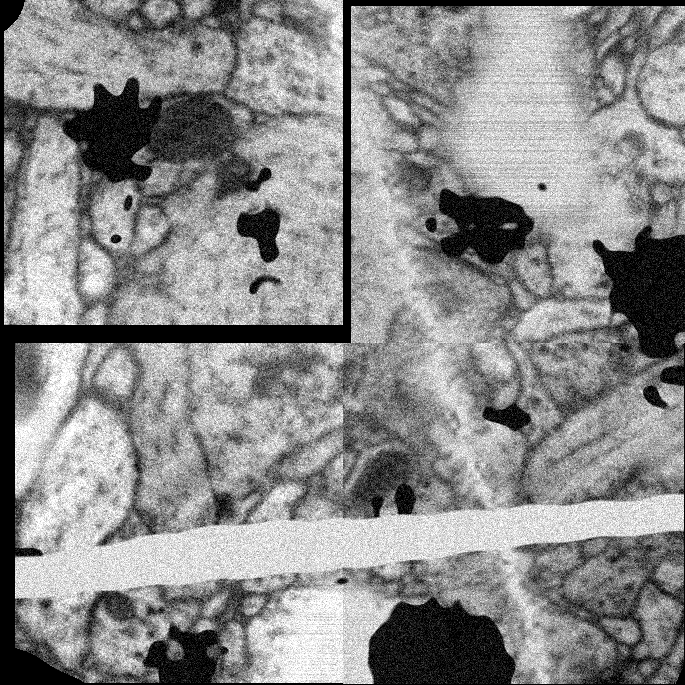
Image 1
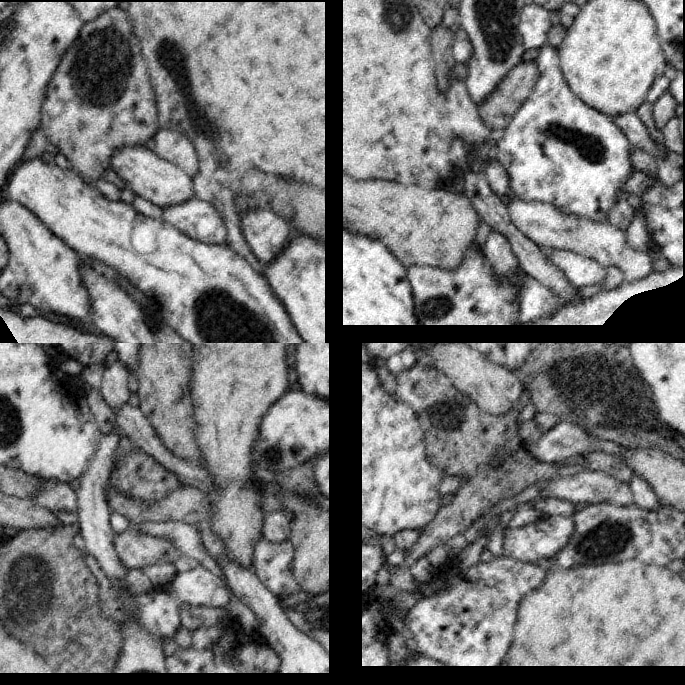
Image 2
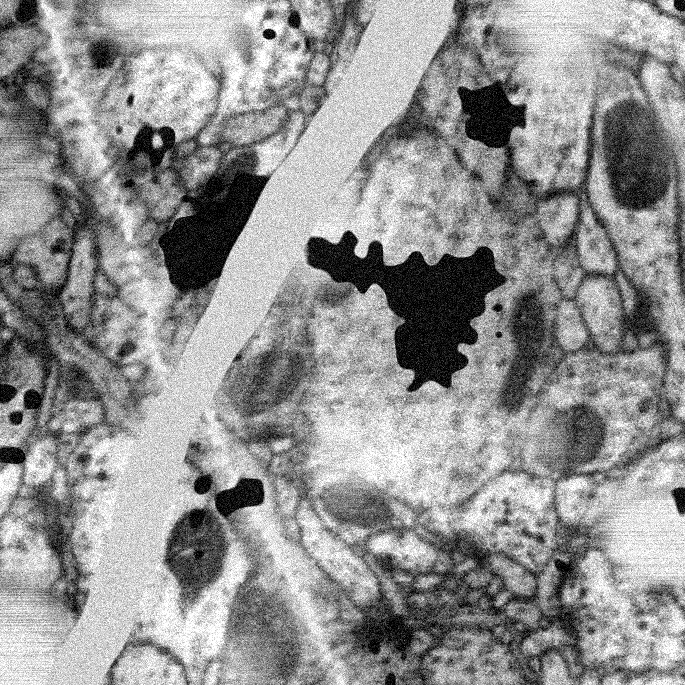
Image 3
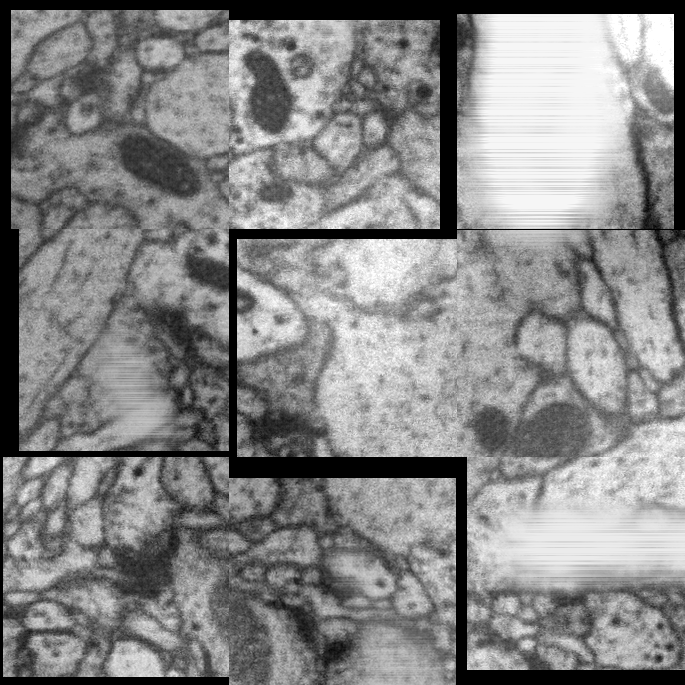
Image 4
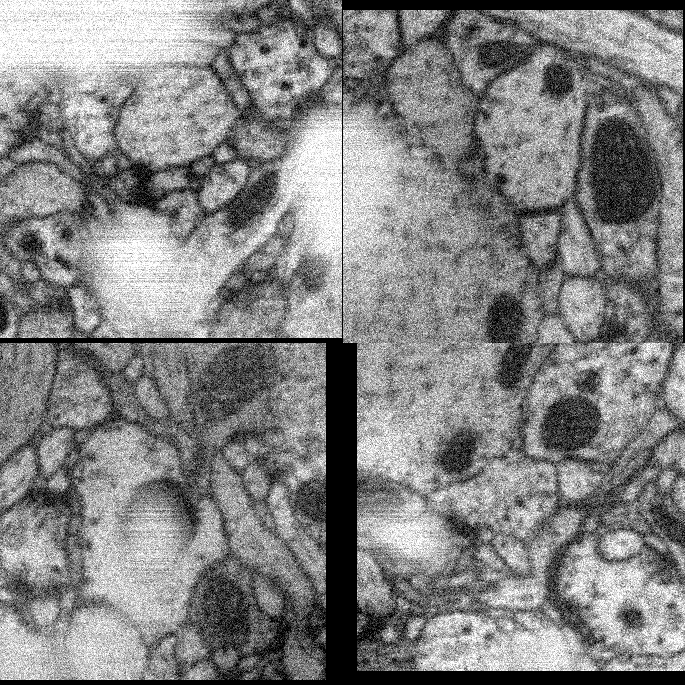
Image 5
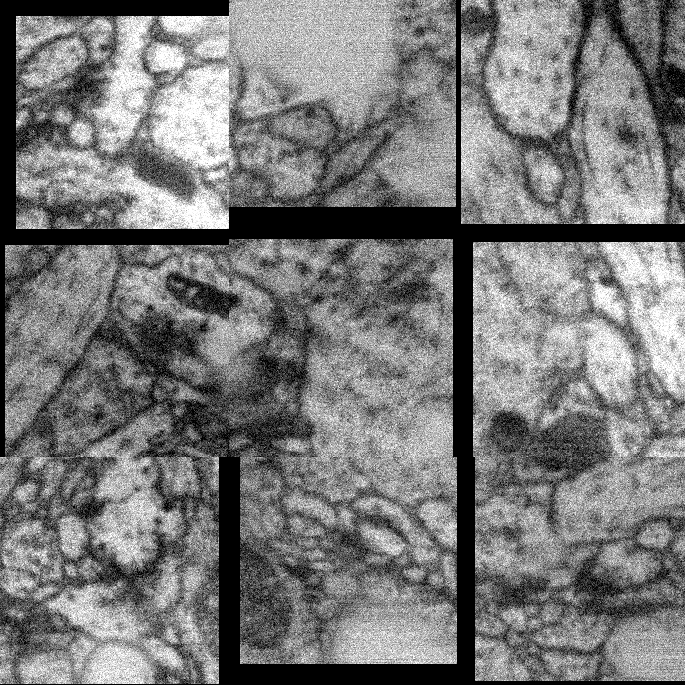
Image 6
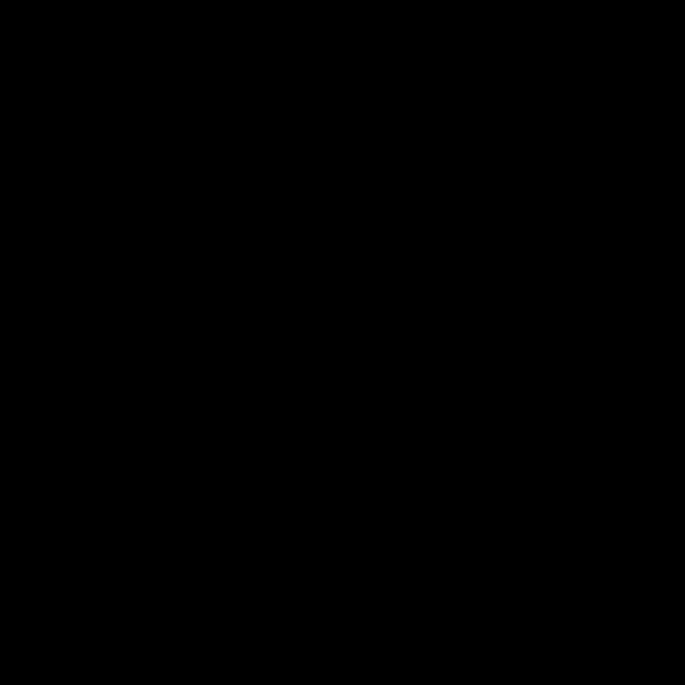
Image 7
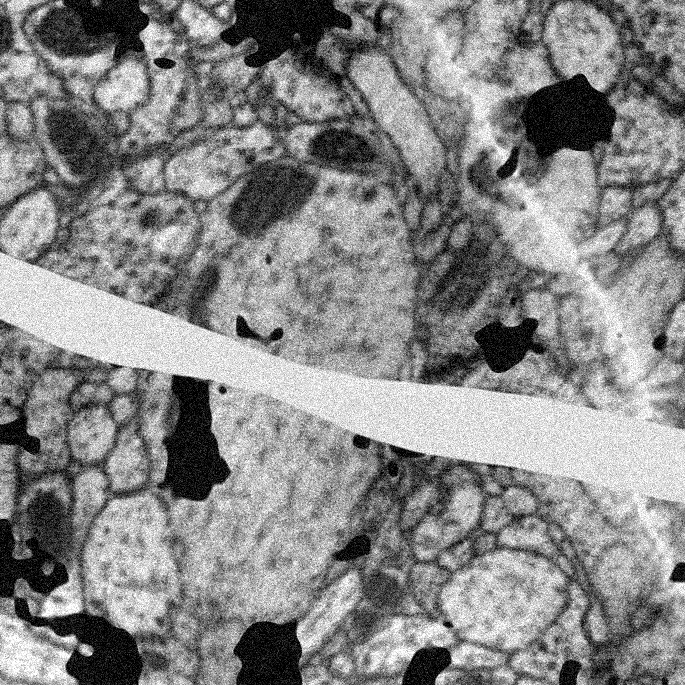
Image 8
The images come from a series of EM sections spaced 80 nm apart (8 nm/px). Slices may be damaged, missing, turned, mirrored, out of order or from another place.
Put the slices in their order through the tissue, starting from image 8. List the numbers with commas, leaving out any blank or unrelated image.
8, 5, 3, 2, 1, 6, 4

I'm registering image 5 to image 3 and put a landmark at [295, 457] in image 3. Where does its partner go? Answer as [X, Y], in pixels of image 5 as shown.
[267, 455]

